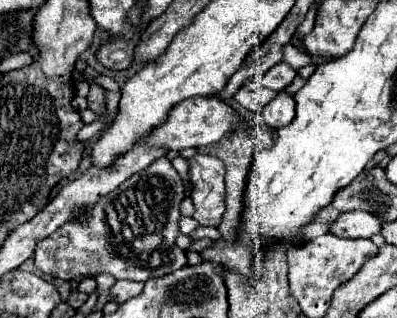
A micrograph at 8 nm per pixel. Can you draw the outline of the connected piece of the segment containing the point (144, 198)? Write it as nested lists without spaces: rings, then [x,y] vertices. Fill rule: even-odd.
[[[160,158],[152,162],[142,176],[132,174],[124,184],[120,184],[116,190],[100,198],[92,208],[92,216],[88,218],[88,222],[70,220],[62,224],[52,236],[44,238],[34,252],[36,268],[42,270],[44,274],[50,274],[62,280],[72,280],[76,276],[96,276],[100,272],[108,272],[118,280],[136,280],[136,282],[146,282],[150,278],[158,278],[172,270],[178,270],[186,264],[186,252],[176,246],[178,220],[180,220],[178,206],[182,198],[184,198],[182,178],[172,168],[168,158]]]

